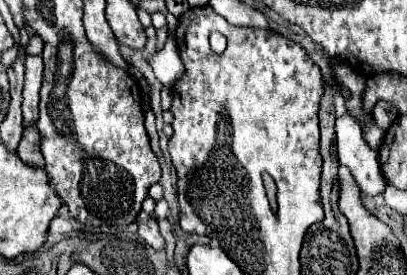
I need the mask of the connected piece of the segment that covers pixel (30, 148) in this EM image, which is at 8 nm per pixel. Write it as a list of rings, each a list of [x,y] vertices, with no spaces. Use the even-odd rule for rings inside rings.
[[[31,126],[31,130],[25,130],[23,132],[23,138],[21,138],[21,144],[17,148],[17,156],[27,164],[27,166],[33,166],[33,168],[45,168],[45,160],[43,160],[43,154],[39,150],[39,132],[35,126]]]

